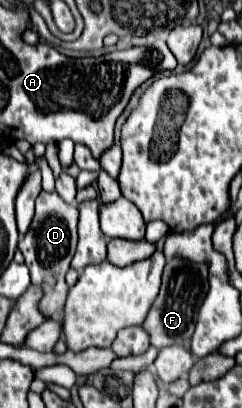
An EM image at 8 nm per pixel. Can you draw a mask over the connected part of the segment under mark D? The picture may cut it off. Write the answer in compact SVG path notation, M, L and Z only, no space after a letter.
M45 193L37 197L35 205L35 217L33 223L25 235L25 239L19 241L19 249L25 257L25 265L31 271L31 281L43 289L43 299L41 299L41 311L47 317L55 317L63 313L63 305L67 299L67 283L65 283L65 273L69 271L69 263L73 259L75 247L77 247L77 205L65 205L57 193Z

